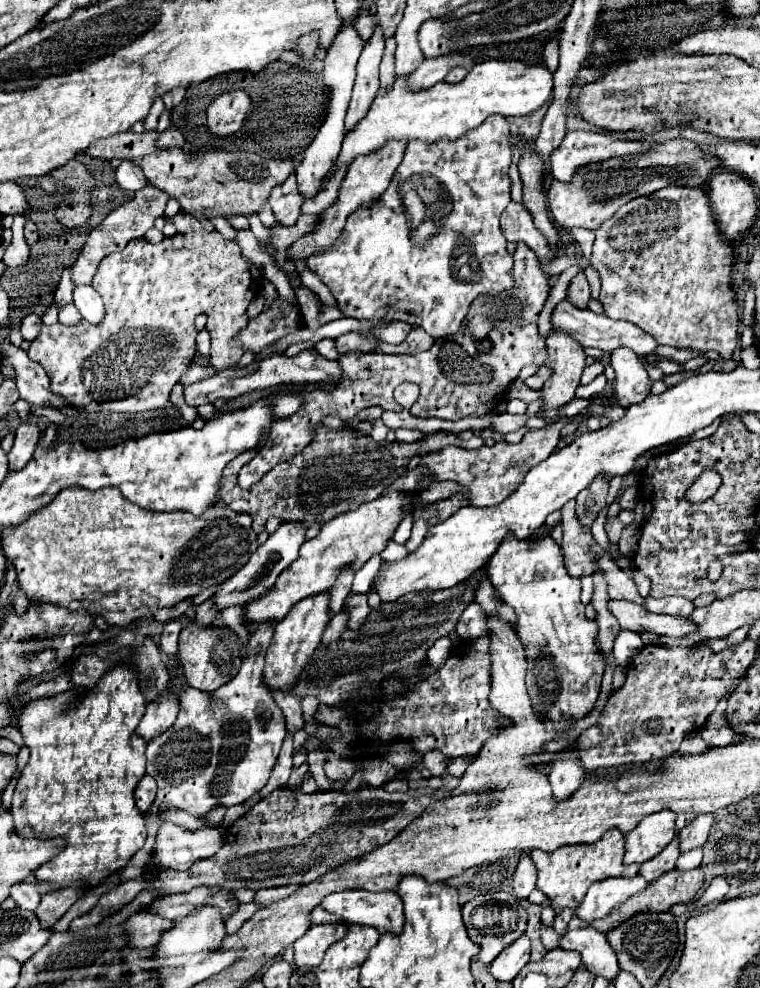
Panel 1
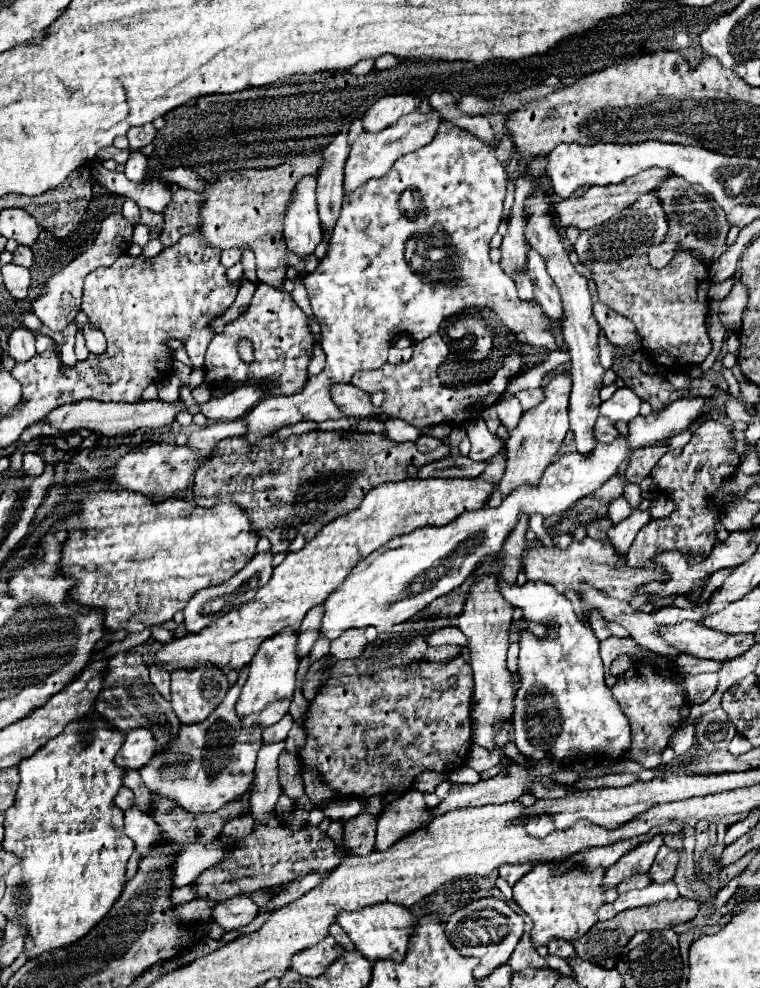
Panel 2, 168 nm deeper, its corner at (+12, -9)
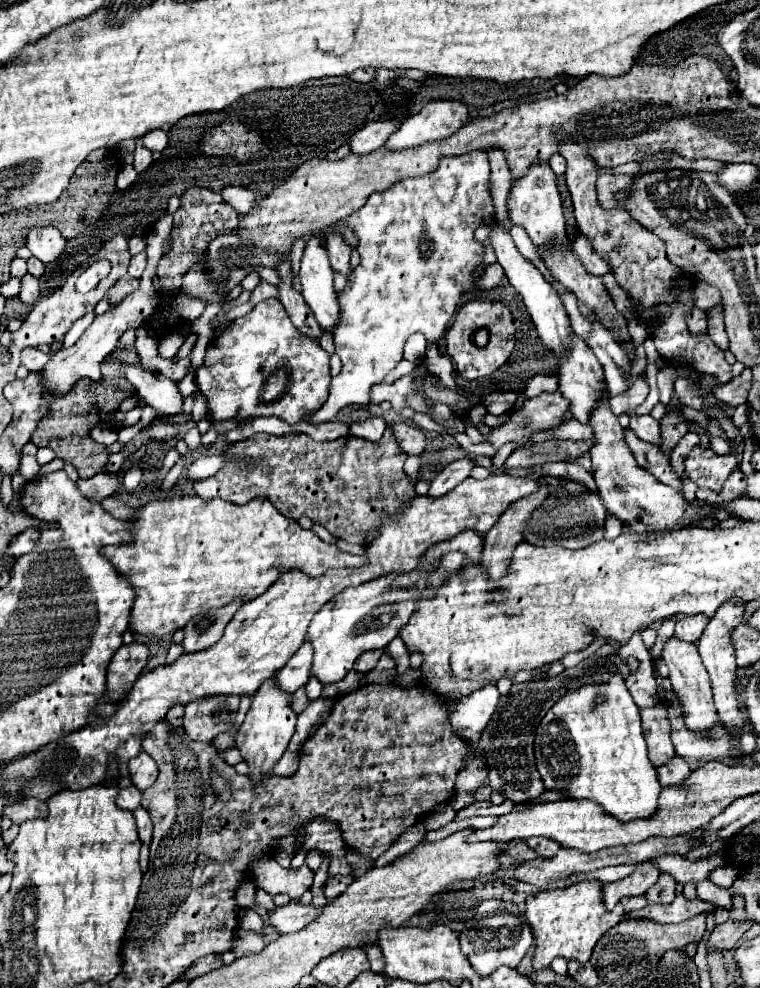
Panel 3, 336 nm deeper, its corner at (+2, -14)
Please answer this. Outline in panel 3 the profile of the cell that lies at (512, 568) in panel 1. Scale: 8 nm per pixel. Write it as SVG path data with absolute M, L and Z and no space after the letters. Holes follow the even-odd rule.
M618 672L608 674L606 682L588 682L578 690L568 690L542 718L534 740L536 766L546 790L566 790L570 798L588 798L604 806L604 812L620 818L648 818L656 812L662 786L658 784L656 770L646 756L646 742L642 736L638 706L624 686Z

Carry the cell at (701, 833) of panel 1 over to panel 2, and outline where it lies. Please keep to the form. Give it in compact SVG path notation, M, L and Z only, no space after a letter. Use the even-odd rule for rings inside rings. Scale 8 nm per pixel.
M662 847L660 851L658 851L658 855L656 855L656 859L654 859L654 865L650 867L650 879L654 881L654 883L666 883L666 881L670 881L672 877L674 877L674 873L676 873L676 867L678 867L678 853L674 851L674 849L670 849L670 847Z

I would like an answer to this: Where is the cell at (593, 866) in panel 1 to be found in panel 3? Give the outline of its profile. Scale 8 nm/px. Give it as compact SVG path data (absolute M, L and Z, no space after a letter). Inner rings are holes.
M582 880L576 884L570 884L566 888L558 888L558 890L540 890L536 894L530 894L526 898L526 920L534 930L536 936L536 950L534 950L534 970L542 970L548 968L550 962L556 956L562 956L566 960L574 958L578 962L588 962L594 944L598 942L598 938L610 930L612 926L616 926L622 918L624 918L624 908L618 904L612 912L606 910L604 906L604 892L602 892L602 882L600 880Z

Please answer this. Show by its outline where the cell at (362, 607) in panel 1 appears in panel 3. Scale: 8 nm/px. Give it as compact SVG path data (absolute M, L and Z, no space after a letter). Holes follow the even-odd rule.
M368 650L368 652L364 652L362 656L358 656L358 660L354 662L354 670L356 672L370 672L374 666L376 666L376 662L380 660L380 656L384 654L384 650Z

